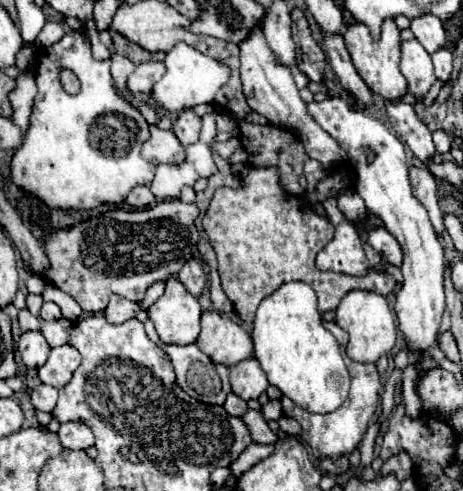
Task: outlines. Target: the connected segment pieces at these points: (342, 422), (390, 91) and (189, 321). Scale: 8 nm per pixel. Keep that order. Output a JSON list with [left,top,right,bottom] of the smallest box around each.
[[281,322,381,460],[345,20,407,102],[149,278,201,344]]

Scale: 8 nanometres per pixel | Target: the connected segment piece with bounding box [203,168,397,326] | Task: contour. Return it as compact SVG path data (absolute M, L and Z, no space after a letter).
M251 168L249 174L245 176L245 186L239 190L233 188L219 188L209 204L209 210L203 218L203 228L207 232L207 238L219 258L219 276L223 290L227 298L235 304L235 310L239 318L251 326L255 318L255 310L259 302L273 294L281 284L291 282L291 280L301 280L309 286L315 288L315 294L319 298L319 312L335 310L339 300L351 292L351 290L371 290L381 296L389 296L395 290L395 280L389 274L377 274L375 270L369 270L367 276L347 276L347 274L337 274L337 272L321 272L315 266L315 256L323 246L333 238L333 224L315 214L315 210L309 206L309 202L303 202L301 198L287 194L281 188L279 176L275 168Z

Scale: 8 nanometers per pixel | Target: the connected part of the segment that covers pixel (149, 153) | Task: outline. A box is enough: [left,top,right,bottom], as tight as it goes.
[141,126,185,164]

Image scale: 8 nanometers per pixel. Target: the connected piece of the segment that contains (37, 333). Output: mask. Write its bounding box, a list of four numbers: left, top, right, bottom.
[19,330,49,368]

